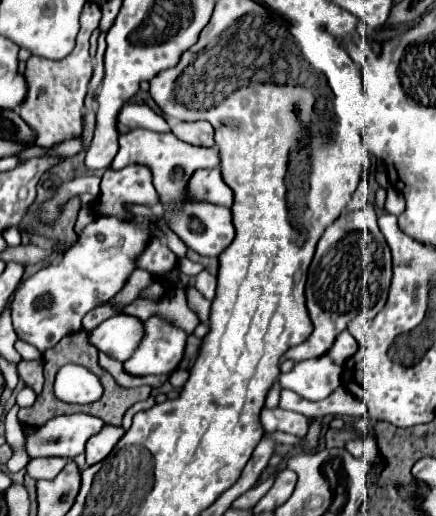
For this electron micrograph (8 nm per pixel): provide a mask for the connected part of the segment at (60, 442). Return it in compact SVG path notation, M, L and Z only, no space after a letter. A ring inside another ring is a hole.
M84 413L61 415L37 427L34 434L26 439L26 453L34 457L68 457L84 453L86 441L96 435L104 423L98 417Z

